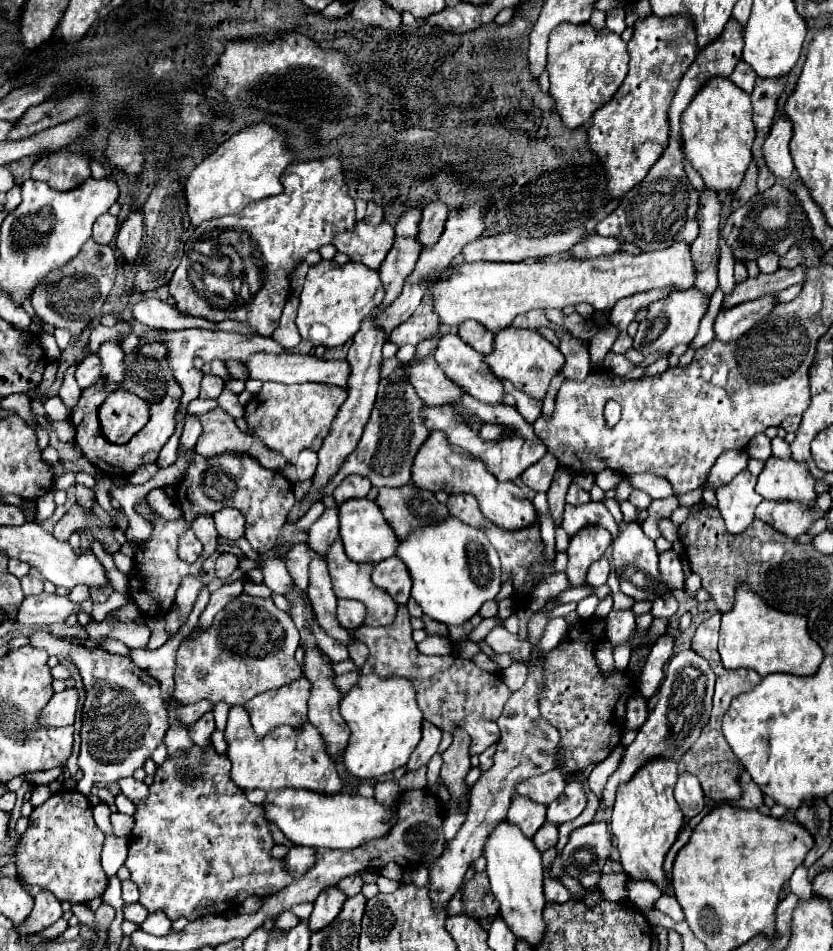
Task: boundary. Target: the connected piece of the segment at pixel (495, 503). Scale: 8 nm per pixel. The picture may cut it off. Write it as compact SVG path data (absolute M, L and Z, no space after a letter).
M432 431L428 435L428 441L424 441L424 445L420 447L420 453L416 453L416 461L412 465L412 483L432 493L436 491L446 491L448 495L472 493L484 517L504 531L524 529L536 521L534 503L526 499L520 487L514 487L514 483L500 483L496 477L492 477L492 473L488 473L484 465L480 465L478 459L464 453L462 449L452 447L446 435L440 431Z

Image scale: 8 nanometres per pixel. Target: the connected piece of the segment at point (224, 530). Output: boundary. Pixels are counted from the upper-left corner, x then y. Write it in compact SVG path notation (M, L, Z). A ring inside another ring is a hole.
M224 507L222 511L214 513L214 521L216 521L218 535L224 539L236 541L244 535L244 515L238 509Z

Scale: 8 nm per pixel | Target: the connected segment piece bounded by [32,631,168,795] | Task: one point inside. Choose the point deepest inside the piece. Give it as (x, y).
(124, 720)

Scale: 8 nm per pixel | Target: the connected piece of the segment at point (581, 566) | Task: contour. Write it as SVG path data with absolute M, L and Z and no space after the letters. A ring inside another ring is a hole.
M586 527L570 539L570 545L566 549L568 555L566 577L570 585L578 587L586 583L588 567L604 555L610 543L612 543L612 535L600 527Z

